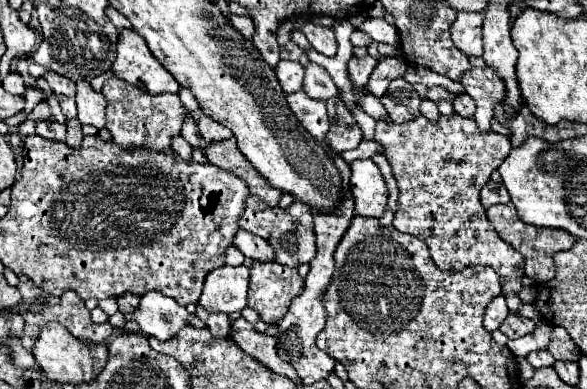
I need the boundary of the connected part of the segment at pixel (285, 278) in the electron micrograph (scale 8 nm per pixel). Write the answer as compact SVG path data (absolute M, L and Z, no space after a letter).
M254 261L250 267L248 307L256 309L266 323L278 323L290 301L304 287L304 279L296 269L276 261Z

